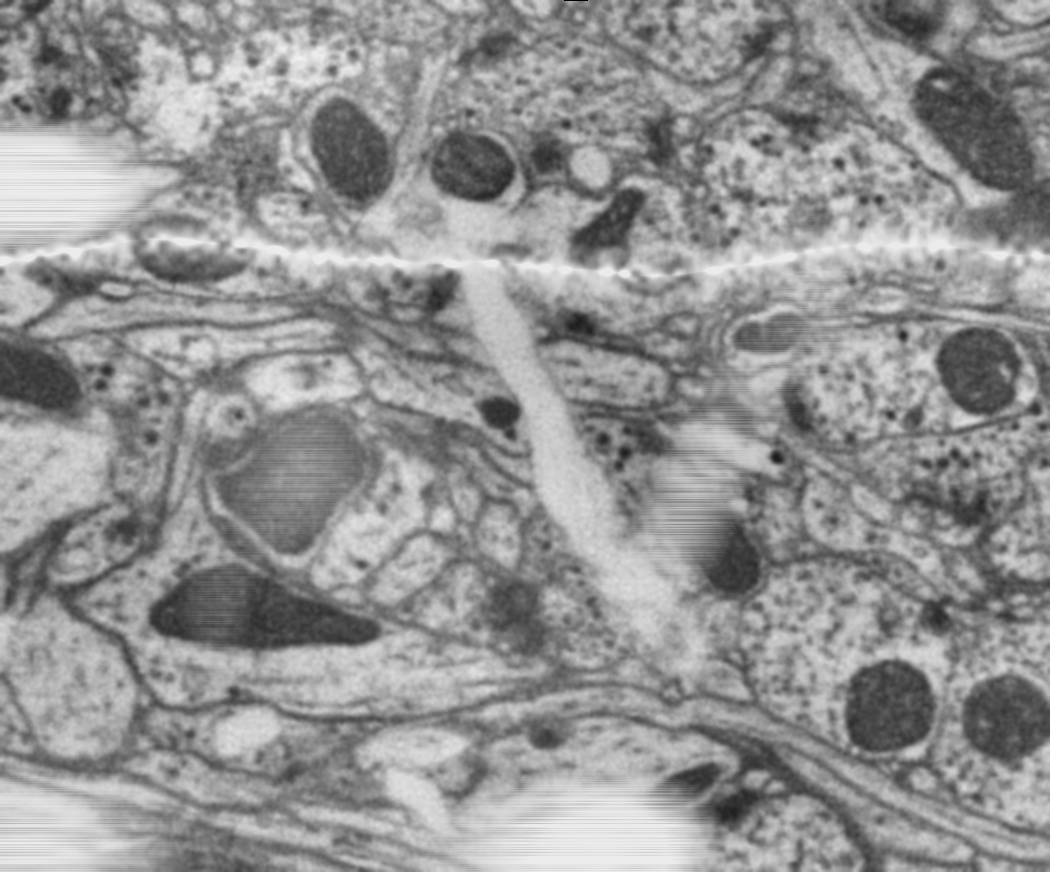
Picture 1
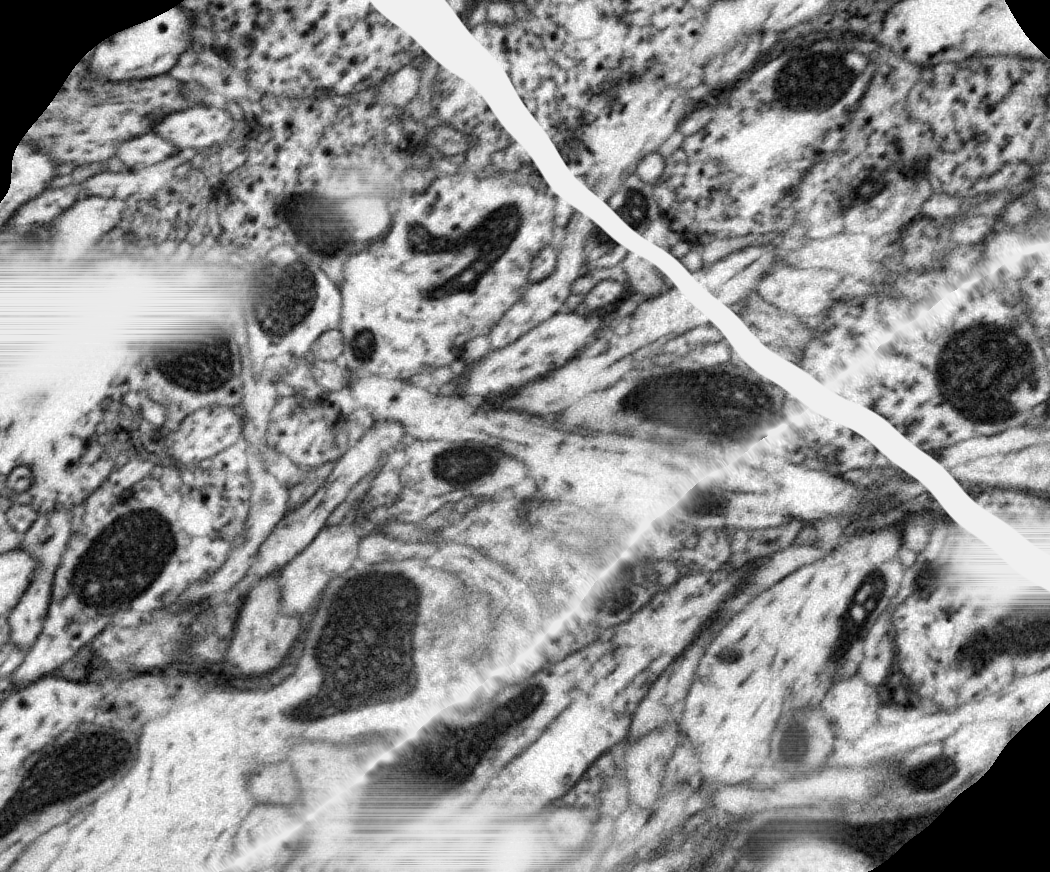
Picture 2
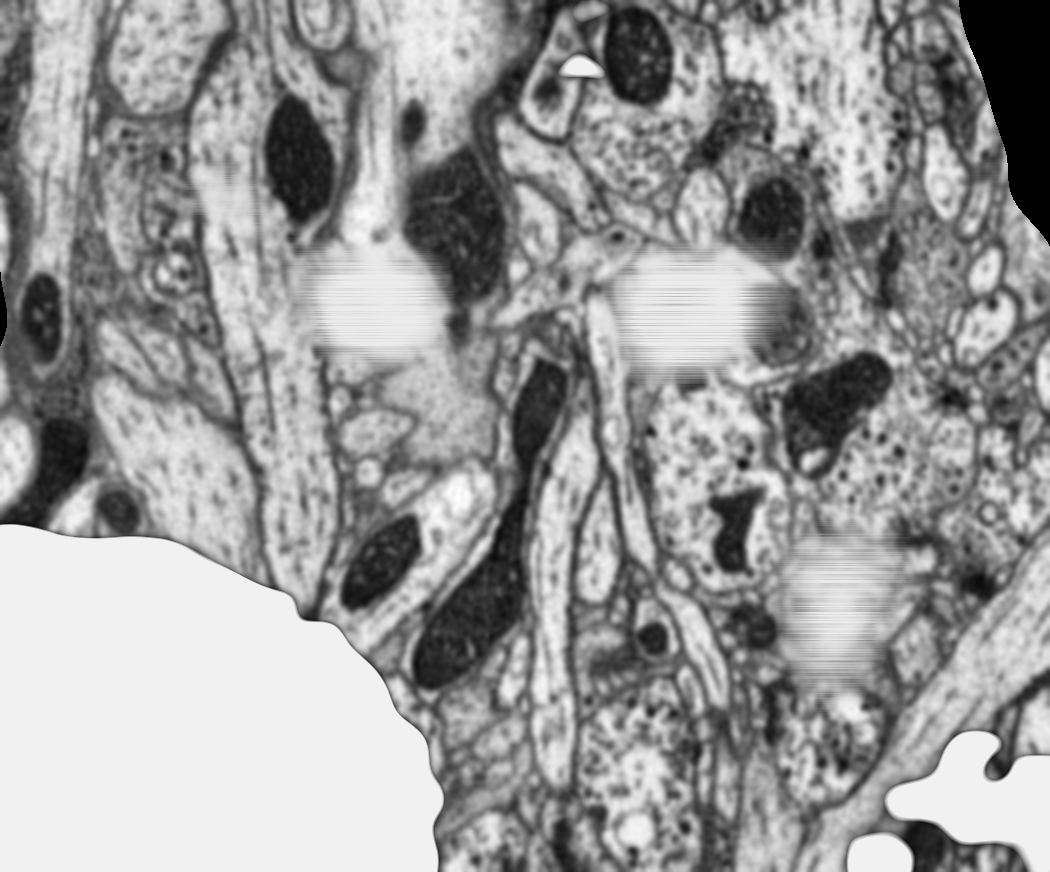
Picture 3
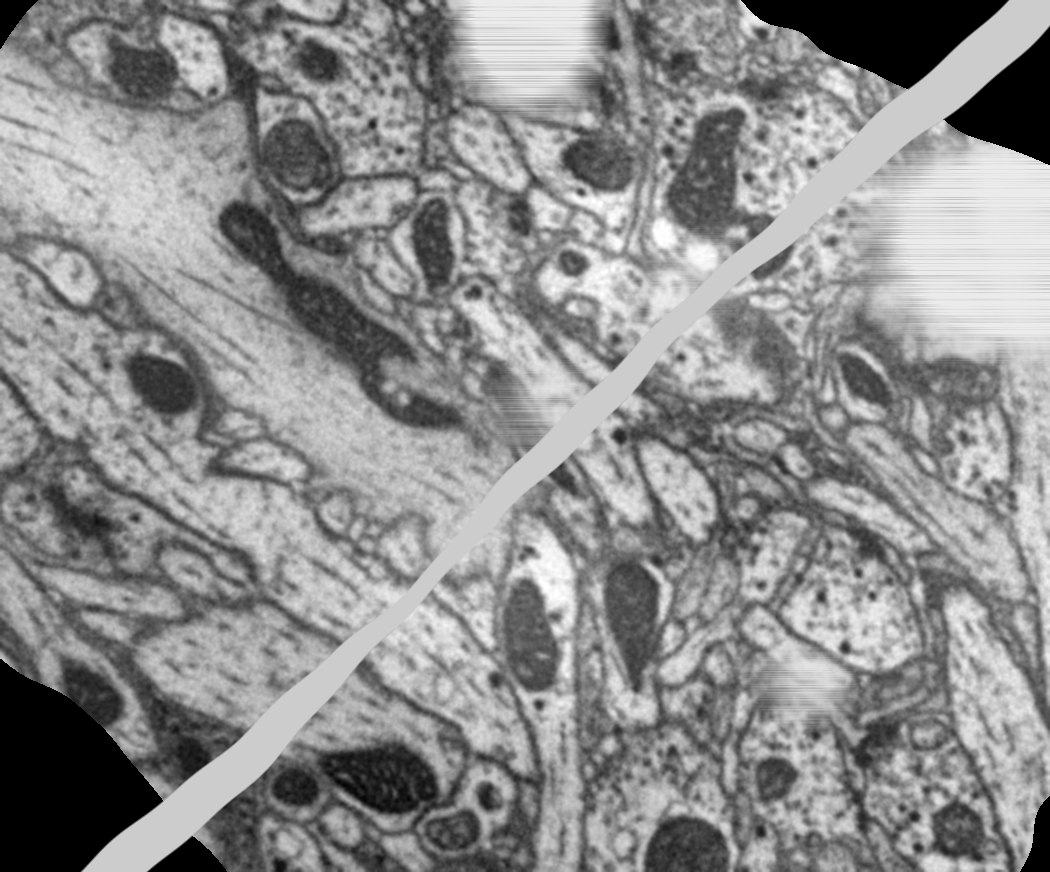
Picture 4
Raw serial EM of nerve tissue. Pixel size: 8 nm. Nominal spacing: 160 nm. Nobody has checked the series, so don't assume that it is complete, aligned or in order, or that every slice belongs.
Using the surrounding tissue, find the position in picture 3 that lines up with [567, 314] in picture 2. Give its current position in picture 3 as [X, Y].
[613, 563]

